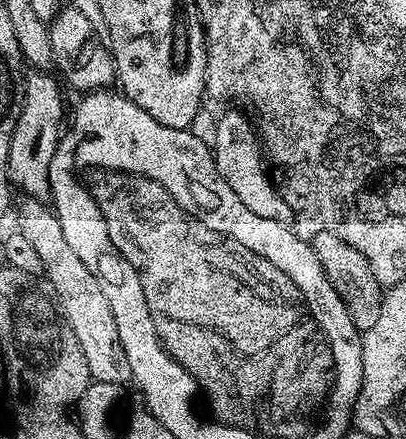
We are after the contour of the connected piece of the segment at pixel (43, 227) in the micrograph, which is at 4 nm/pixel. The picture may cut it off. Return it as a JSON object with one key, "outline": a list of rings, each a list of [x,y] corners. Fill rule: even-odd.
{"outline":[[[23,195],[18,198],[17,209],[18,205],[18,232],[30,240],[41,258],[43,273],[47,281],[53,283],[69,327],[73,327],[73,335],[77,335],[77,343],[81,343],[81,352],[85,355],[85,363],[89,363],[92,381],[126,386],[131,381],[129,355],[125,355],[125,347],[121,347],[117,319],[113,315],[113,307],[109,307],[109,299],[105,299],[105,291],[101,291],[101,283],[97,283],[93,271],[89,271],[89,267],[85,267],[85,263],[81,263],[81,258],[73,252],[73,247],[69,247],[65,231],[61,231],[59,216],[46,200]]]}

